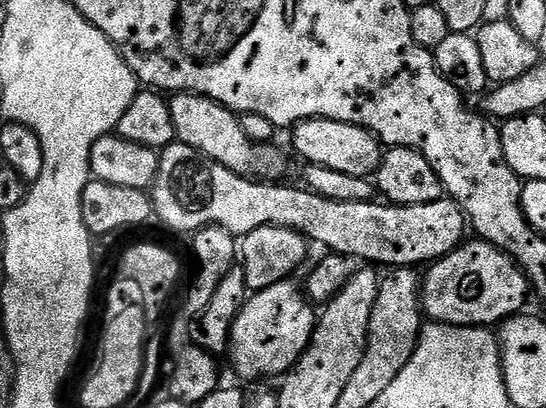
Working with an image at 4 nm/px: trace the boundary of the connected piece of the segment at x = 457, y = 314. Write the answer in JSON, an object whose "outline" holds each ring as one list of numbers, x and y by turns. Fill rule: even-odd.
{"outline":[[479,238,473,241,473,244,461,243,423,273,420,303,429,321,467,328,496,326,509,316,517,315,530,297,527,276,506,253]]}

